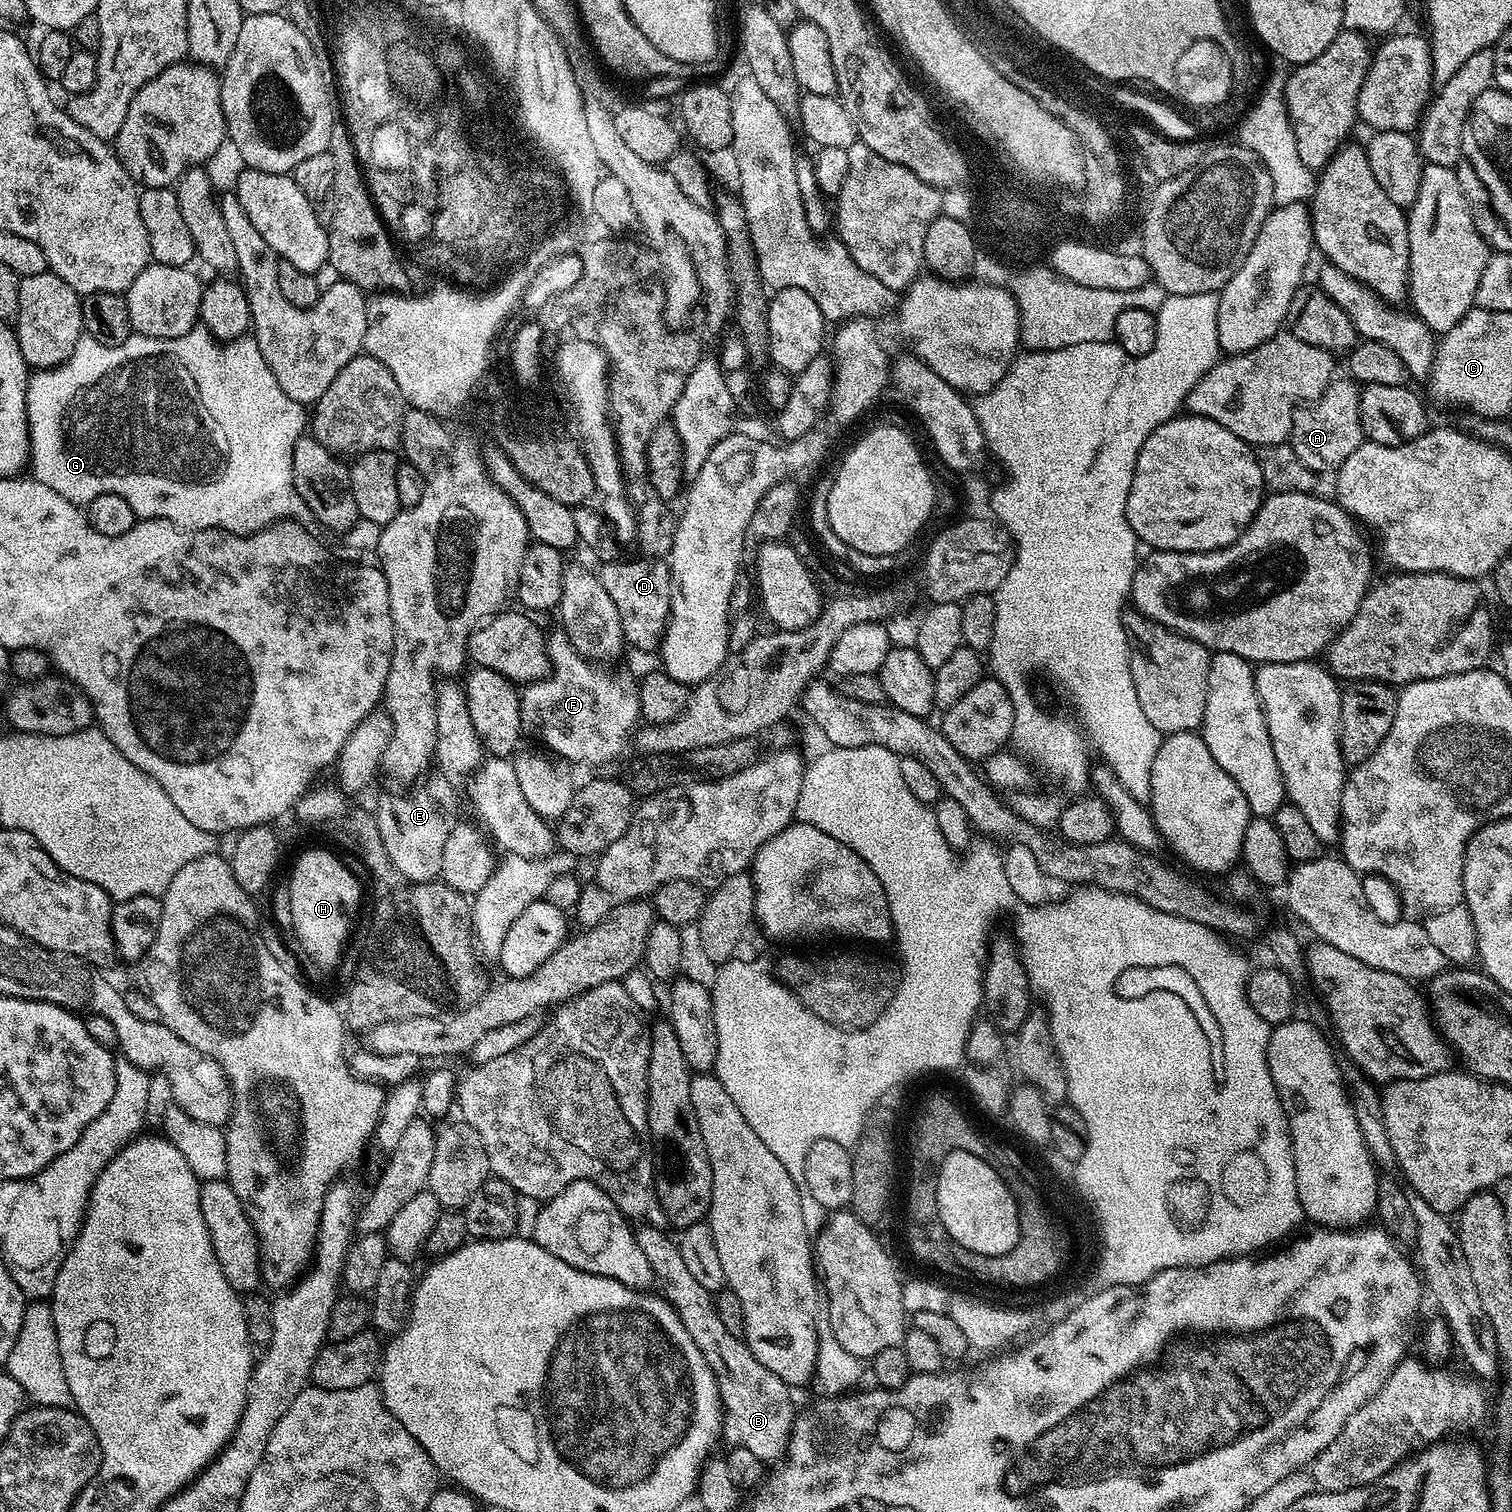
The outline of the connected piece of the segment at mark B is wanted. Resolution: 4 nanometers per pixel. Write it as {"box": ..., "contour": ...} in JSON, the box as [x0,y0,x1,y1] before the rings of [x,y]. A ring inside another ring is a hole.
{"box":[662,1286,798,1462],"contour":[[[701,1286],[700,1290],[666,1290],[662,1295],[678,1318],[682,1318],[682,1326],[686,1326],[690,1338],[694,1338],[694,1346],[702,1350],[702,1358],[706,1358],[714,1374],[722,1409],[723,1439],[728,1439],[729,1445],[752,1451],[765,1462],[779,1461],[788,1451],[792,1421],[798,1415],[798,1408],[792,1405],[793,1389],[782,1382],[778,1374],[770,1374],[770,1370],[754,1358],[741,1337],[726,1330],[722,1318],[718,1318],[713,1293],[705,1287]]]}

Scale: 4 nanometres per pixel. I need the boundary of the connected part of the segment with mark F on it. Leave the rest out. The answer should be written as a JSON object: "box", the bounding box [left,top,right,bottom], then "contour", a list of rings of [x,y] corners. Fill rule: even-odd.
{"box":[520,630,642,766],"contour":[[[563,630],[549,631],[546,639],[550,671],[520,692],[521,729],[541,740],[549,753],[562,759],[585,766],[618,759],[642,720],[637,677],[628,672],[615,672],[612,666],[580,655]]]}

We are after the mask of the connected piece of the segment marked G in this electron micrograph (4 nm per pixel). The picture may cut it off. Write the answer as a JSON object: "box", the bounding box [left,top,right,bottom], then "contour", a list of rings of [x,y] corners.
{"box":[24,326,310,536],"contour":[[[197,326],[178,338],[150,338],[132,334],[126,342],[107,348],[84,334],[74,346],[70,358],[66,358],[57,368],[33,371],[28,377],[28,388],[24,394],[31,479],[42,482],[42,486],[50,486],[50,490],[62,494],[62,498],[71,504],[86,506],[98,498],[98,494],[118,494],[118,498],[126,498],[126,502],[130,502],[130,510],[134,510],[136,517],[141,520],[165,520],[188,530],[220,528],[223,532],[233,532],[239,536],[248,536],[268,528],[277,520],[304,522],[309,519],[306,502],[302,502],[294,486],[292,451],[294,442],[305,435],[310,416],[305,405],[294,402],[294,398],[290,398],[290,394],[278,386],[278,378],[274,378],[270,366],[266,366],[266,360],[262,358],[262,352],[251,335],[245,334],[237,340],[221,342],[204,327]]]}

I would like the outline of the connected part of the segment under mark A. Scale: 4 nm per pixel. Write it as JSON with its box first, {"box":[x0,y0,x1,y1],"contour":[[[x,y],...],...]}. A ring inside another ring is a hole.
{"box":[1290,378,1366,474],"contour":[[[1351,378],[1333,379],[1328,389],[1317,400],[1307,406],[1297,407],[1292,416],[1292,435],[1290,443],[1294,454],[1310,466],[1317,474],[1335,473],[1358,450],[1358,446],[1365,443],[1366,437],[1360,421],[1360,393],[1355,380]]]}

